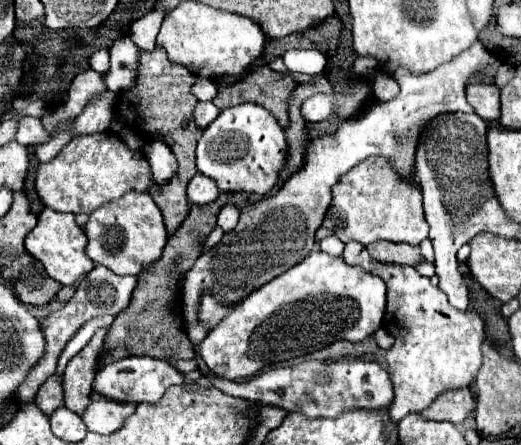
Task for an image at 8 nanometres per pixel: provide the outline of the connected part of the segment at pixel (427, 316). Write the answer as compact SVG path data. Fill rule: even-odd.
M359 242L345 244L343 258L351 266L379 274L387 284L385 326L393 330L389 334L393 334L395 344L385 352L385 360L395 386L395 400L389 406L389 416L395 422L407 414L429 408L441 392L465 388L473 382L481 368L481 344L485 340L483 320L475 310L455 310L447 302L445 292L433 286L431 280L421 276L413 266L383 266L371 262L367 248Z

